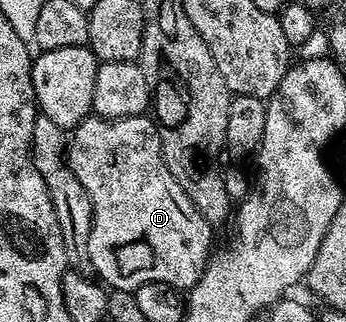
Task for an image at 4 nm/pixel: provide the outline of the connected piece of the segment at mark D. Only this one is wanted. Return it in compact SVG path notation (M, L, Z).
M96 114L86 116L68 137L67 159L69 169L83 182L83 190L87 190L93 207L91 238L87 238L89 268L110 289L132 292L147 282L167 282L178 290L197 285L214 247L214 229L165 164L156 123L148 115L124 116L118 120Z

